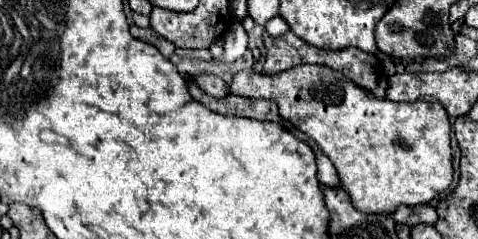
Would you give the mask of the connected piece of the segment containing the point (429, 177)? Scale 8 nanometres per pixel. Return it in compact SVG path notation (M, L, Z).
M296 66L284 74L266 76L252 70L238 72L230 84L230 92L244 98L276 100L280 116L308 134L322 152L332 160L340 186L352 200L356 210L366 214L392 214L400 204L428 204L452 184L452 150L450 150L450 118L440 102L418 100L414 104L394 104L390 100L372 98L366 90L348 82L340 72L328 66Z

